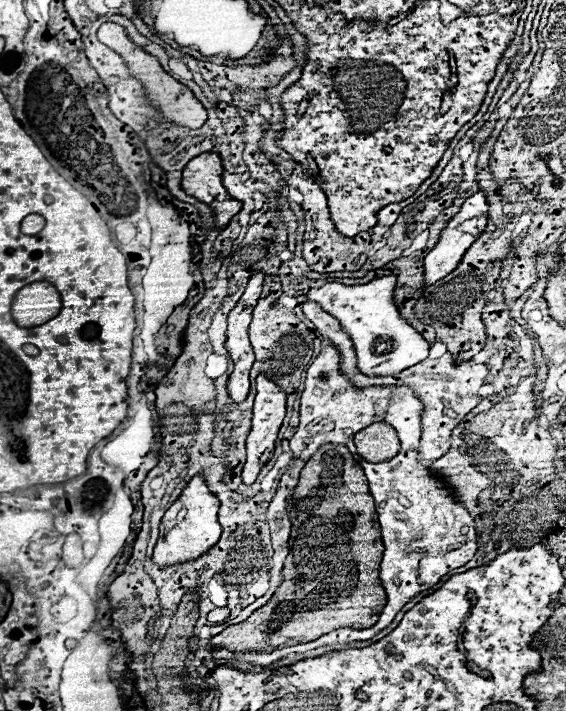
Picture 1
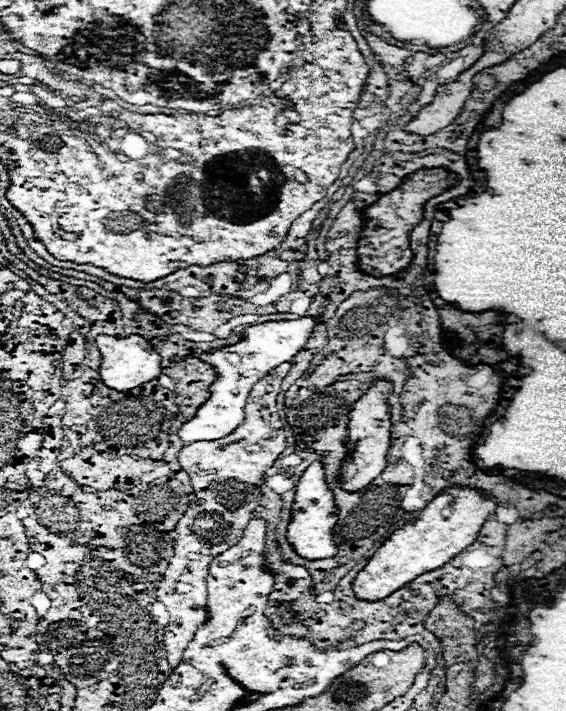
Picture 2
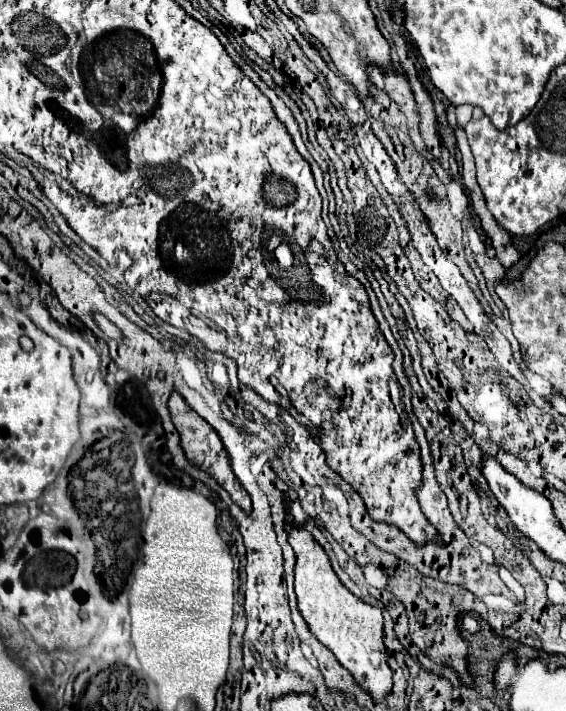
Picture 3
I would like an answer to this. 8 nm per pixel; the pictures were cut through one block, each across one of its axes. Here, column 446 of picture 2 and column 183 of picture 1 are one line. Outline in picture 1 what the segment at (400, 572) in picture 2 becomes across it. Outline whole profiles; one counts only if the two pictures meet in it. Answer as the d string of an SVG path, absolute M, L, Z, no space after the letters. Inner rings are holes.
M196 474L186 484L186 488L178 496L178 500L166 510L162 524L160 524L162 536L156 542L152 560L156 564L170 566L176 562L194 560L200 554L208 552L220 540L220 534L222 534L222 526L218 524L218 508L220 508L220 500L208 490L206 478L202 474Z

